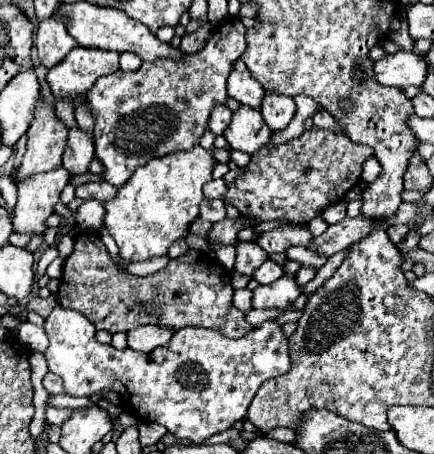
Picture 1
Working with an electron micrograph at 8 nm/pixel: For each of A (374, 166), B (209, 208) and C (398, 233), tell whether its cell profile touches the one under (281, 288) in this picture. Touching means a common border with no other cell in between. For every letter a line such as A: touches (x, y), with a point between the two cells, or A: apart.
A: apart
B: apart
C: apart

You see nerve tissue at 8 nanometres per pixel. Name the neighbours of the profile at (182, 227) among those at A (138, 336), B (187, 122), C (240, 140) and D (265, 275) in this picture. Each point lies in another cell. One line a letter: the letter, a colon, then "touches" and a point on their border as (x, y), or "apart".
A: apart
B: touches (152, 159)
C: apart
D: apart

